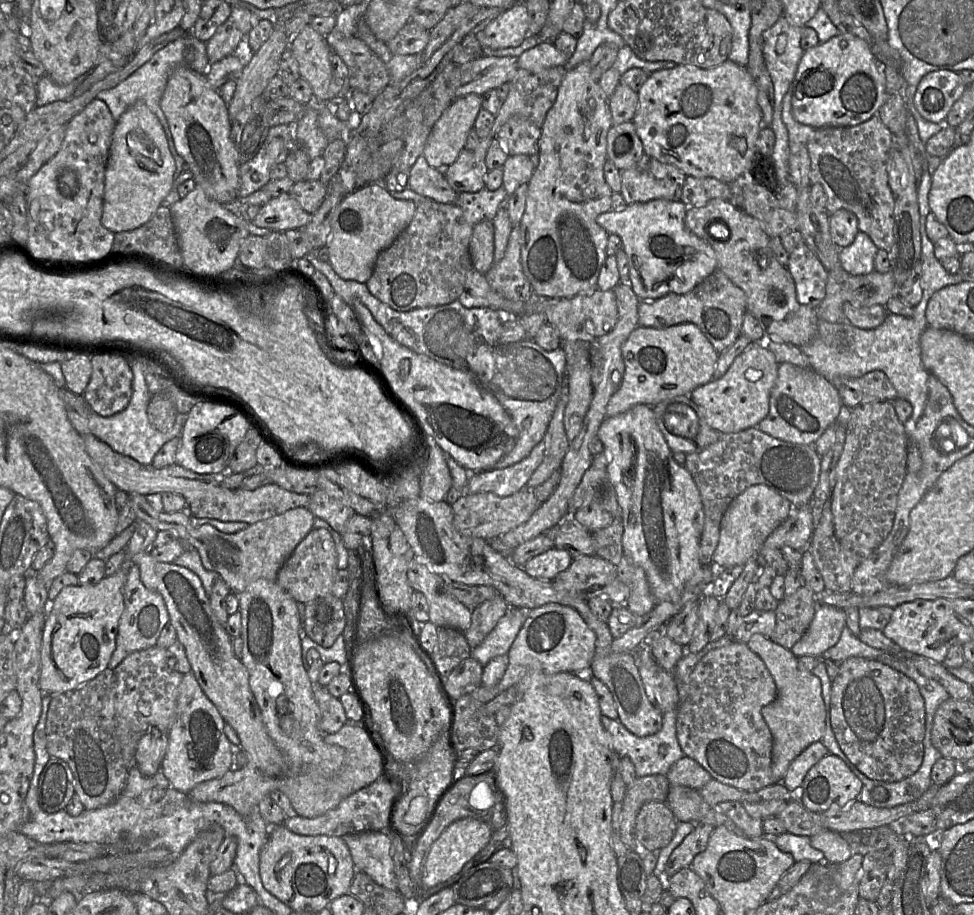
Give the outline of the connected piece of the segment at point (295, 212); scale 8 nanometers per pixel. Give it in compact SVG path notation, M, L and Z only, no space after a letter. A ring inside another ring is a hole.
M283 193L261 207L250 223L273 232L285 232L290 229L303 229L310 219L311 214L306 212L290 193Z

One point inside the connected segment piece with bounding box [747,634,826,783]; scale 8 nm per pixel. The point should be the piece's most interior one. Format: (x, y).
(796, 718)

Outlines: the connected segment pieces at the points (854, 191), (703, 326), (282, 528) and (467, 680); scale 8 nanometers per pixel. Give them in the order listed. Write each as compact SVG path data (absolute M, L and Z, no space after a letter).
M878 115L856 126L815 129L807 142L810 181L823 186L827 212L846 209L854 213L859 230L887 252L894 245L895 196L888 180L889 152L893 146L893 135Z
M717 268L688 293L669 293L654 301L640 300L638 324L643 327L667 328L682 323L694 323L720 355L741 335L746 312L745 292L735 285L721 269Z
M128 493L137 520L151 525L157 532L172 530L187 546L195 549L200 556L203 566L215 571L225 581L234 594L242 593L253 581L264 578L276 581L279 570L289 558L297 545L314 528L314 514L307 507L296 507L282 514L275 515L232 534L222 533L209 525L193 527L187 510L175 513L157 512L139 493Z
M468 657L455 667L446 678L446 689L458 699L471 694L482 684L483 666L473 657Z

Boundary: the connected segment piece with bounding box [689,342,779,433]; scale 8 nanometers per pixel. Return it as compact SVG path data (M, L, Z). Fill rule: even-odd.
M759 342L752 343L720 379L695 388L690 399L699 406L708 425L722 433L736 433L757 427L769 413L770 395L778 377L775 355Z

